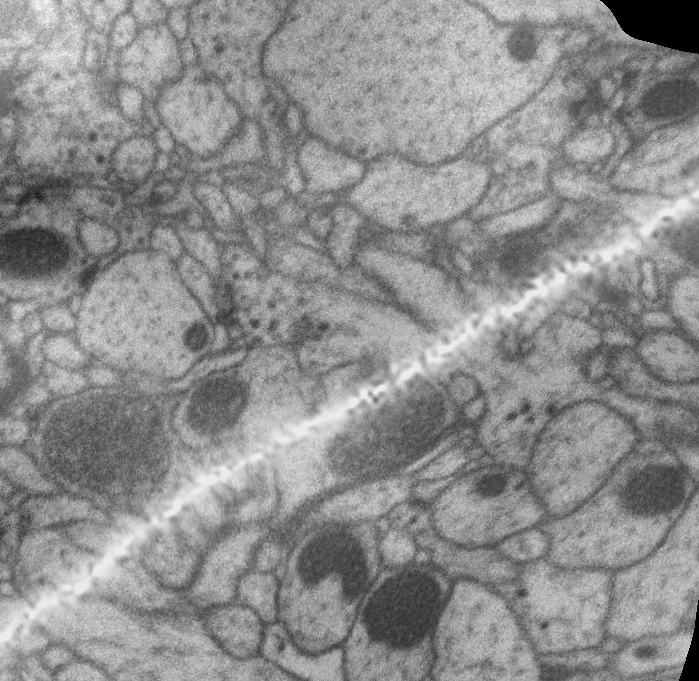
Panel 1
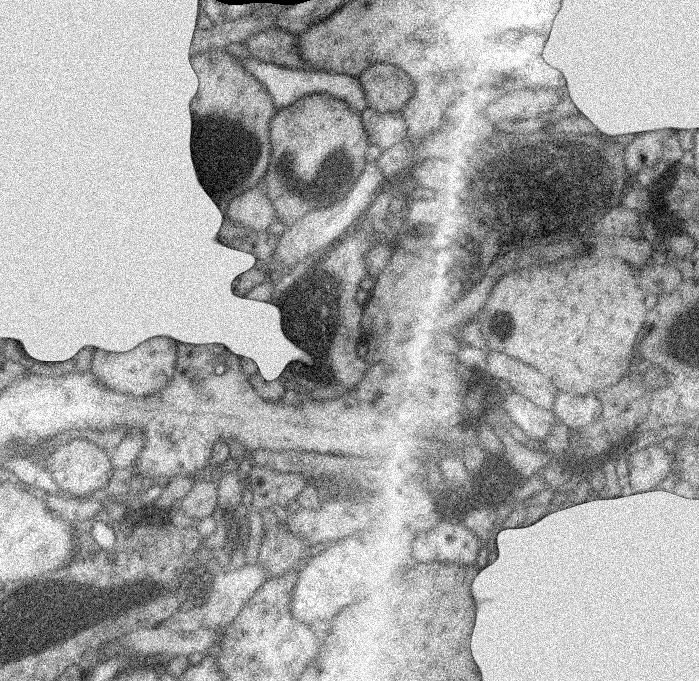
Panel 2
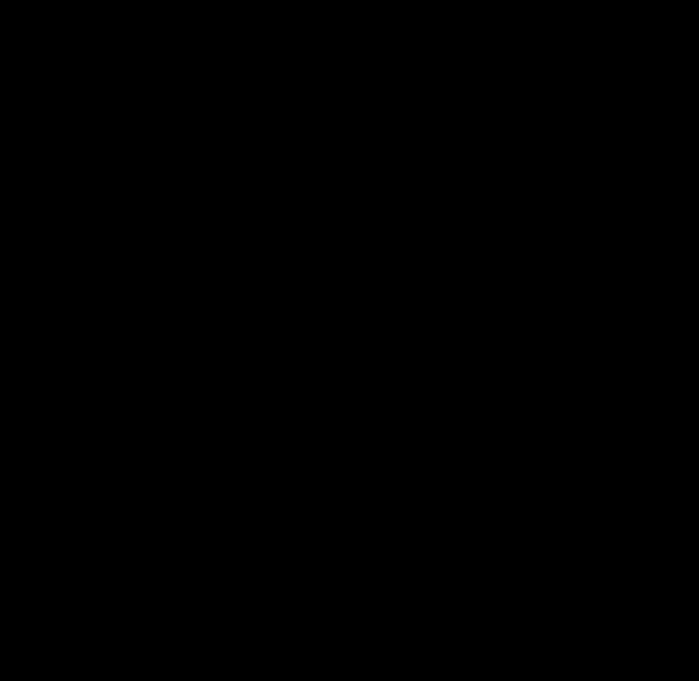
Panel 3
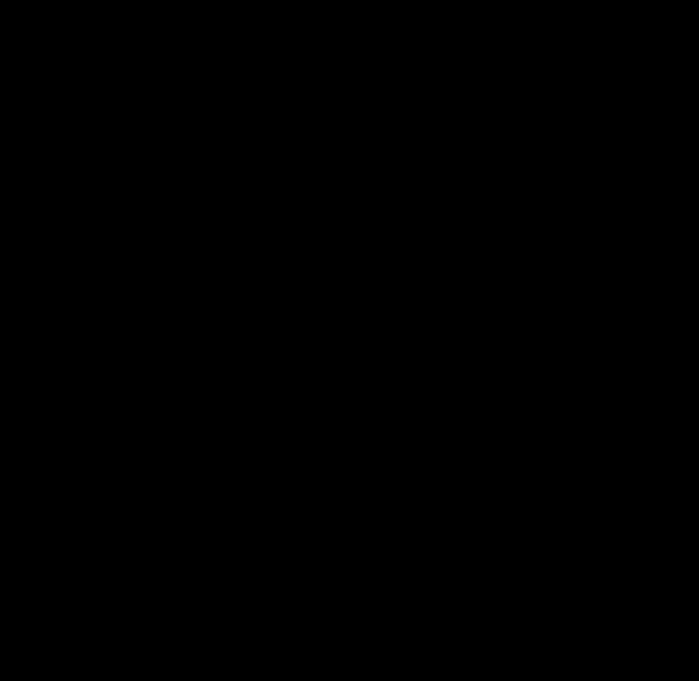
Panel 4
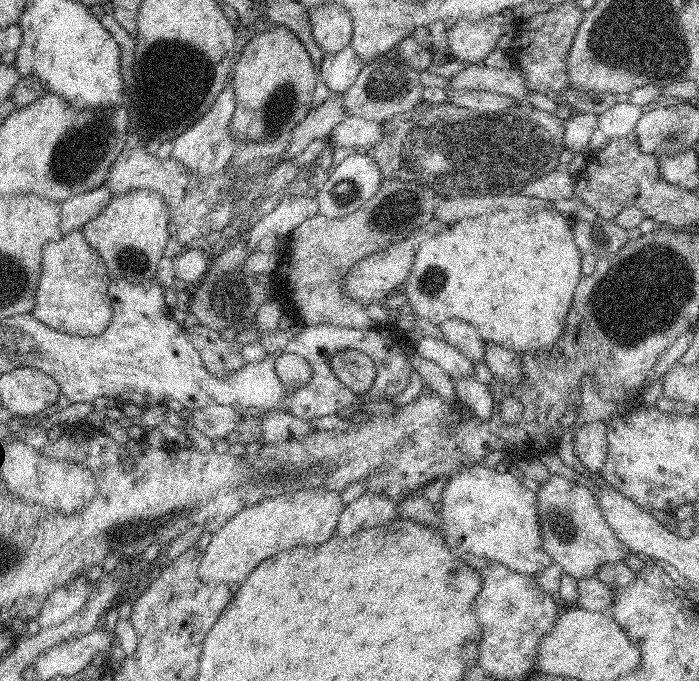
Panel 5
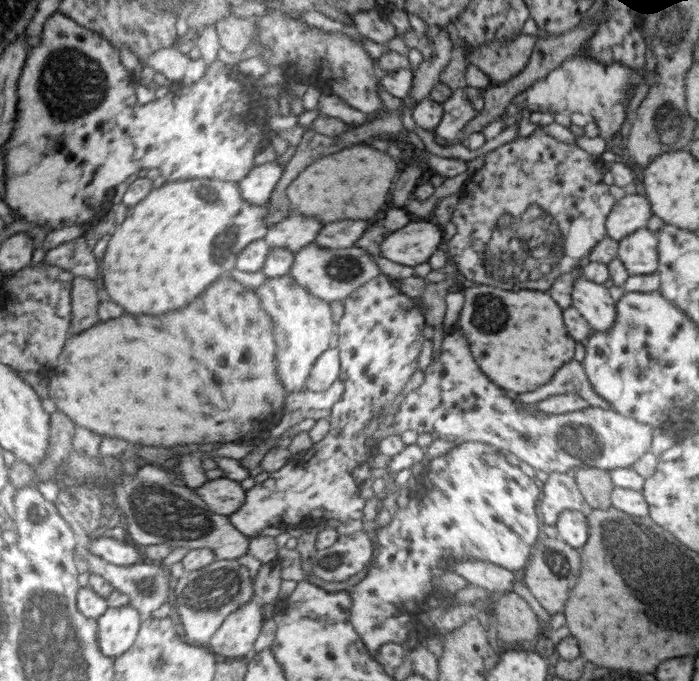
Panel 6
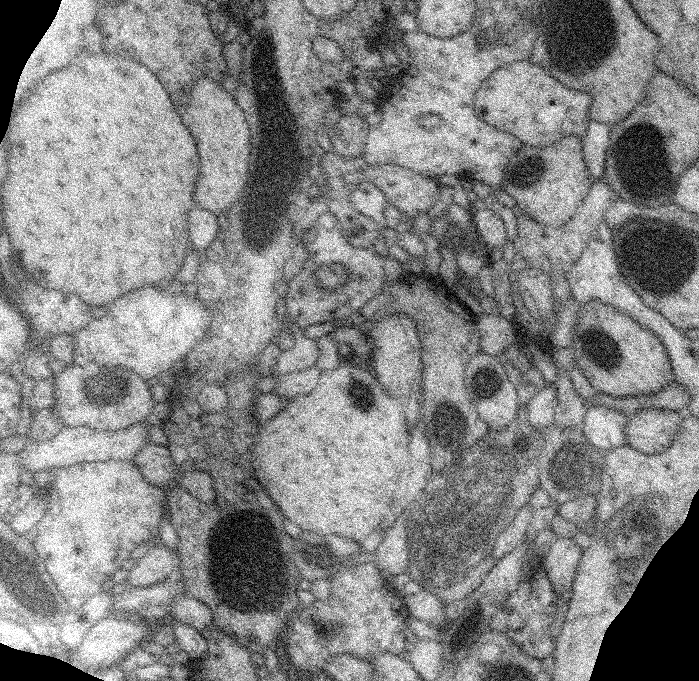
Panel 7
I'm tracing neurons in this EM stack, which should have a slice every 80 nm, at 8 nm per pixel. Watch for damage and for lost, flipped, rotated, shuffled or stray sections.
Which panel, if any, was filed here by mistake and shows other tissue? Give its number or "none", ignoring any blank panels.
6

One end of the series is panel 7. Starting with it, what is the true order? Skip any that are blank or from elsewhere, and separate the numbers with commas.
7, 5, 2, 1

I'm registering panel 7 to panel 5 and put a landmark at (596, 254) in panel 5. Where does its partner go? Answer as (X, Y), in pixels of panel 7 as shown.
(299, 543)

